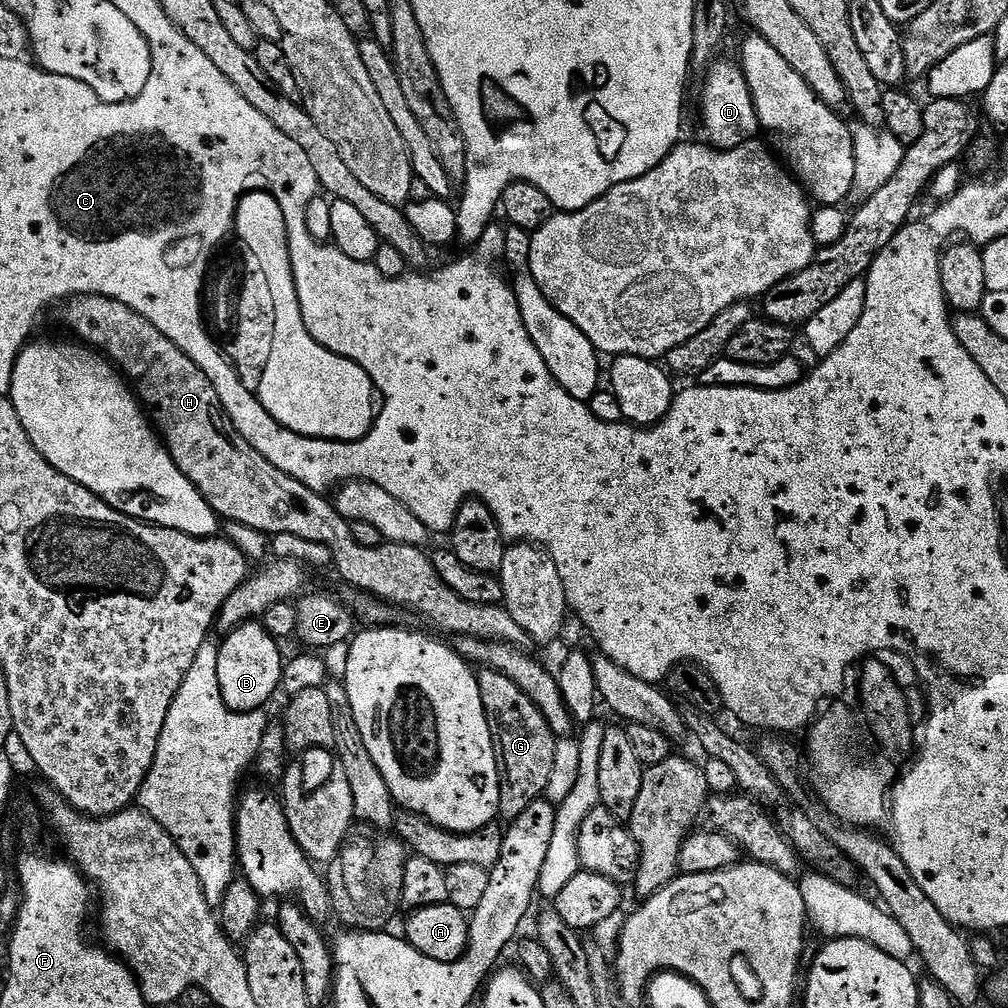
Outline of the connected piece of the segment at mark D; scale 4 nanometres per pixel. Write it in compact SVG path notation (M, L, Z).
M735 59L723 60L708 69L703 77L704 89L700 92L700 112L704 115L704 128L709 136L707 139L721 150L737 148L745 140L756 140L761 131L760 119L754 98L750 94L750 86L744 77L744 69Z

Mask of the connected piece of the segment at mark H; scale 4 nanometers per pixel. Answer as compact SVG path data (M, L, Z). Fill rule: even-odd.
M77 296L67 301L66 307L68 324L76 331L75 339L103 354L131 381L137 397L146 405L151 423L160 439L164 441L164 447L174 458L178 470L182 470L182 474L190 478L192 485L200 491L202 498L206 498L206 502L215 510L221 521L233 520L244 528L265 532L265 537L268 538L278 534L298 534L298 538L322 542L332 551L334 568L340 571L340 576L346 583L353 584L353 589L378 596L401 609L409 608L436 627L452 632L453 637L473 636L479 640L502 640L505 644L517 646L529 643L526 630L522 630L522 626L518 626L518 622L510 618L503 606L474 606L474 602L458 598L458 594L454 594L454 590L450 590L450 586L446 586L446 582L438 578L438 570L434 570L432 557L424 548L387 542L378 546L361 546L354 539L352 525L342 518L342 514L338 514L335 503L327 495L316 492L310 486L298 482L298 478L290 478L282 470L278 470L278 466L262 458L262 454L258 454L258 450L254 450L254 446L250 446L250 442L240 436L240 431L232 425L228 412L218 398L218 390L214 390L204 371L142 314L105 296Z

